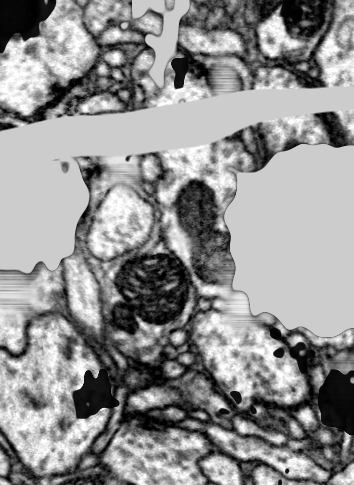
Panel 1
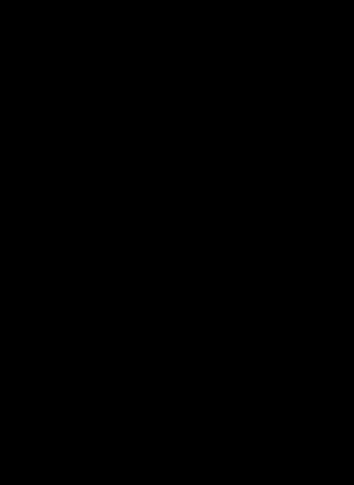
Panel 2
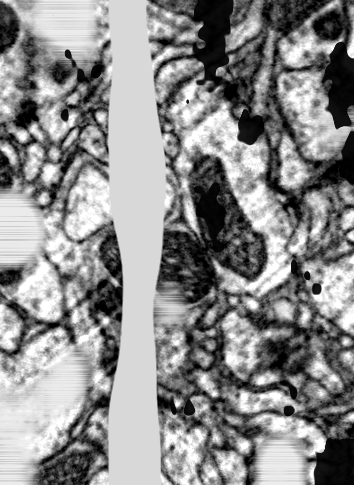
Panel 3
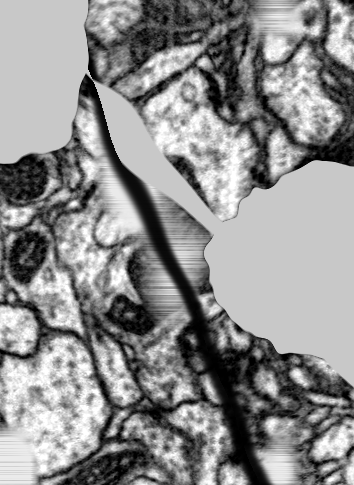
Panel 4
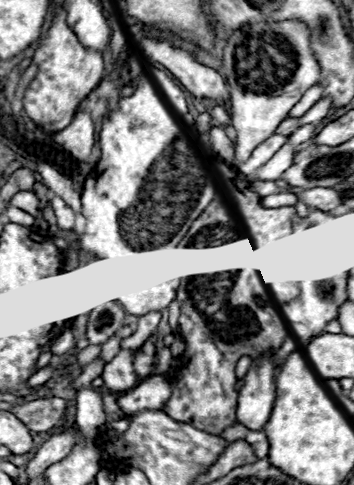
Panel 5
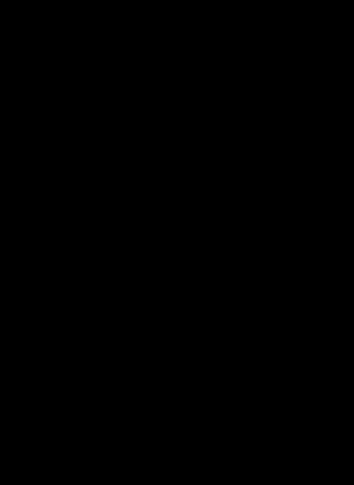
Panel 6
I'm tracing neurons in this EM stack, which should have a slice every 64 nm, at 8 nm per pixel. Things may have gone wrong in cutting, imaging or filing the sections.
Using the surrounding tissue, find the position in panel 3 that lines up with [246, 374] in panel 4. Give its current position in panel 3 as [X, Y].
[297, 353]

